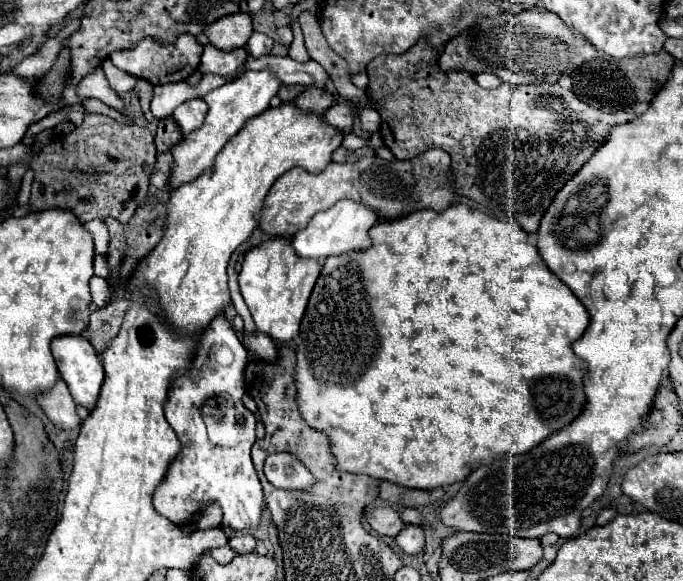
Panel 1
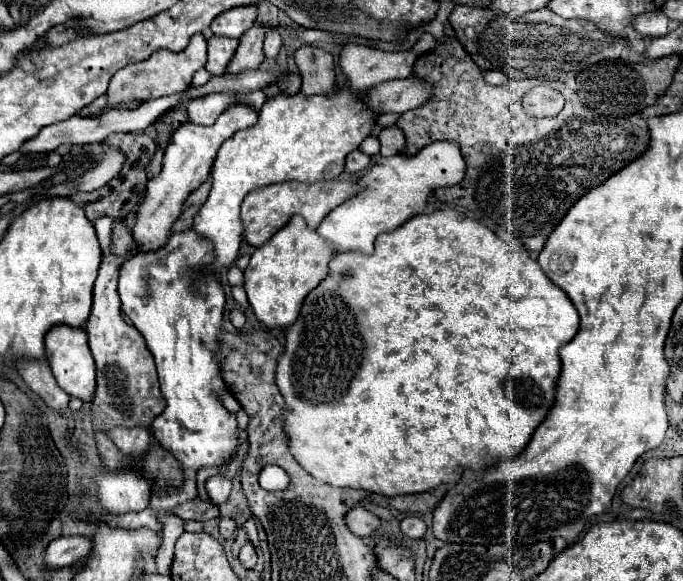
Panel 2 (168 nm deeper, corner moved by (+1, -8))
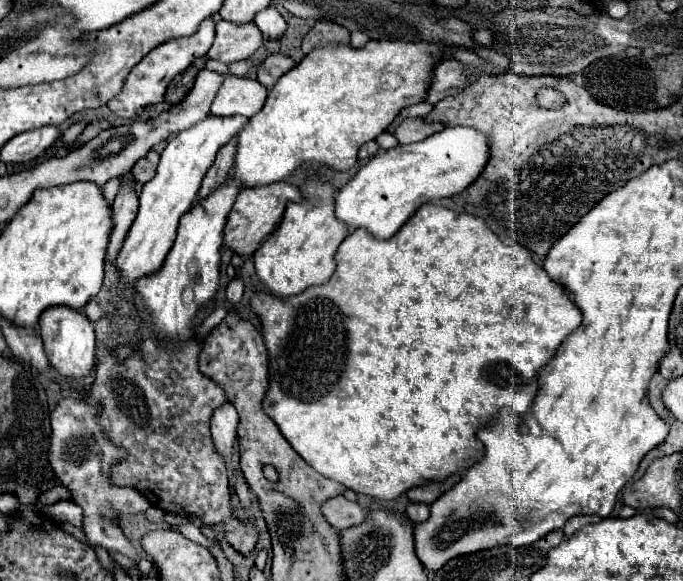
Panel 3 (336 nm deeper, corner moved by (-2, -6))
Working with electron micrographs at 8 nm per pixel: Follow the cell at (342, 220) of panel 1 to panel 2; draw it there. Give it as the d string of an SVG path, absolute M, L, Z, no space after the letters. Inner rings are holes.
M435 141L415 153L415 157L393 155L377 159L371 169L359 179L363 181L363 193L359 197L351 197L333 209L317 227L319 235L335 245L335 251L361 251L371 253L377 235L389 233L409 221L413 215L423 213L431 193L435 189L453 187L463 181L465 161L459 153L459 145L451 141Z

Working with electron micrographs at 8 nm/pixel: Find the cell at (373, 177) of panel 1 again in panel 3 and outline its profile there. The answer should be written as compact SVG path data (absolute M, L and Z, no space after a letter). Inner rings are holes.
M286 181L272 183L266 187L254 187L254 189L242 189L234 201L234 207L228 215L226 221L226 231L224 231L224 245L236 251L238 255L250 257L264 241L266 237L280 225L282 215L286 211L286 201L302 201L302 191Z

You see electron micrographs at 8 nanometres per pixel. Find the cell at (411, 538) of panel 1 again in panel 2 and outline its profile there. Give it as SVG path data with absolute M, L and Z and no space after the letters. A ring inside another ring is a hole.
M409 515L409 517L405 517L405 519L401 521L401 531L403 531L403 535L409 537L409 539L421 539L421 537L425 535L425 531L427 531L427 525L425 525L423 519Z

